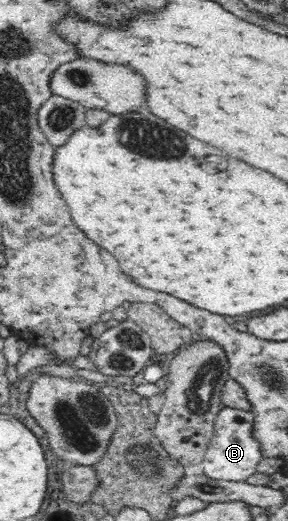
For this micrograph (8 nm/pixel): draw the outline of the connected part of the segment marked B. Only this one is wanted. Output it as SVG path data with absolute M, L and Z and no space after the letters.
M223 407L213 423L213 436L206 444L203 474L212 479L244 482L256 473L256 466L263 459L260 444L253 438L255 413L234 407Z

